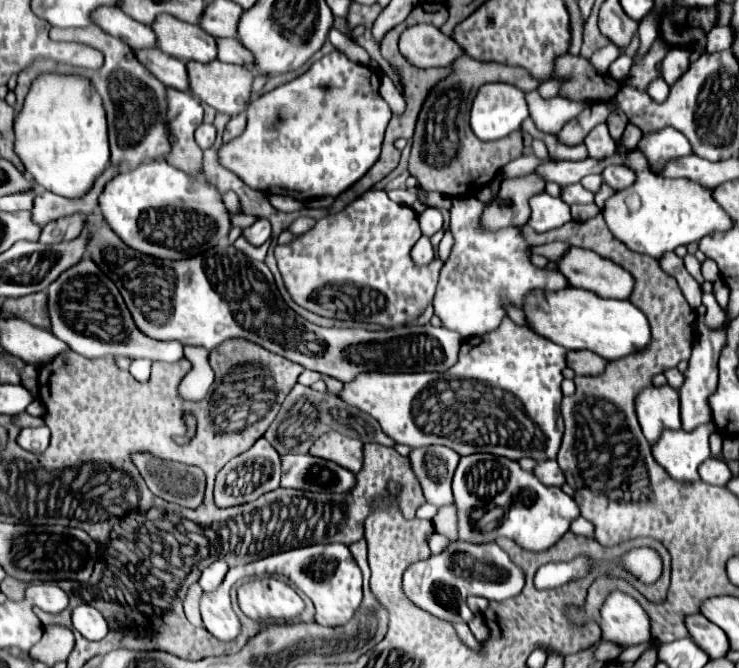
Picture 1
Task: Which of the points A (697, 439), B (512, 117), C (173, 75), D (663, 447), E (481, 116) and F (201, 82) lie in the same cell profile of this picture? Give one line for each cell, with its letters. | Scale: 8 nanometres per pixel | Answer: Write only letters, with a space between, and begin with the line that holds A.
A D
B E
C
F

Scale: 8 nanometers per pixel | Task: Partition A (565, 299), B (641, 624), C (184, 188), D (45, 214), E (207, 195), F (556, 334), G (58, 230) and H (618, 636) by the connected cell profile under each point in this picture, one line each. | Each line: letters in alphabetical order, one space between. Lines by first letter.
A F
B H
C E
D
G

